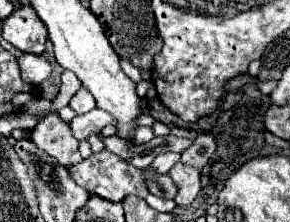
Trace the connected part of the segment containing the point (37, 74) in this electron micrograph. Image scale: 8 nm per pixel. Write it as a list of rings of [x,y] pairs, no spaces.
[[[23,54],[19,60],[19,68],[21,68],[21,78],[31,84],[31,86],[39,86],[43,80],[49,78],[51,74],[51,64],[45,56],[35,56],[35,54]]]

